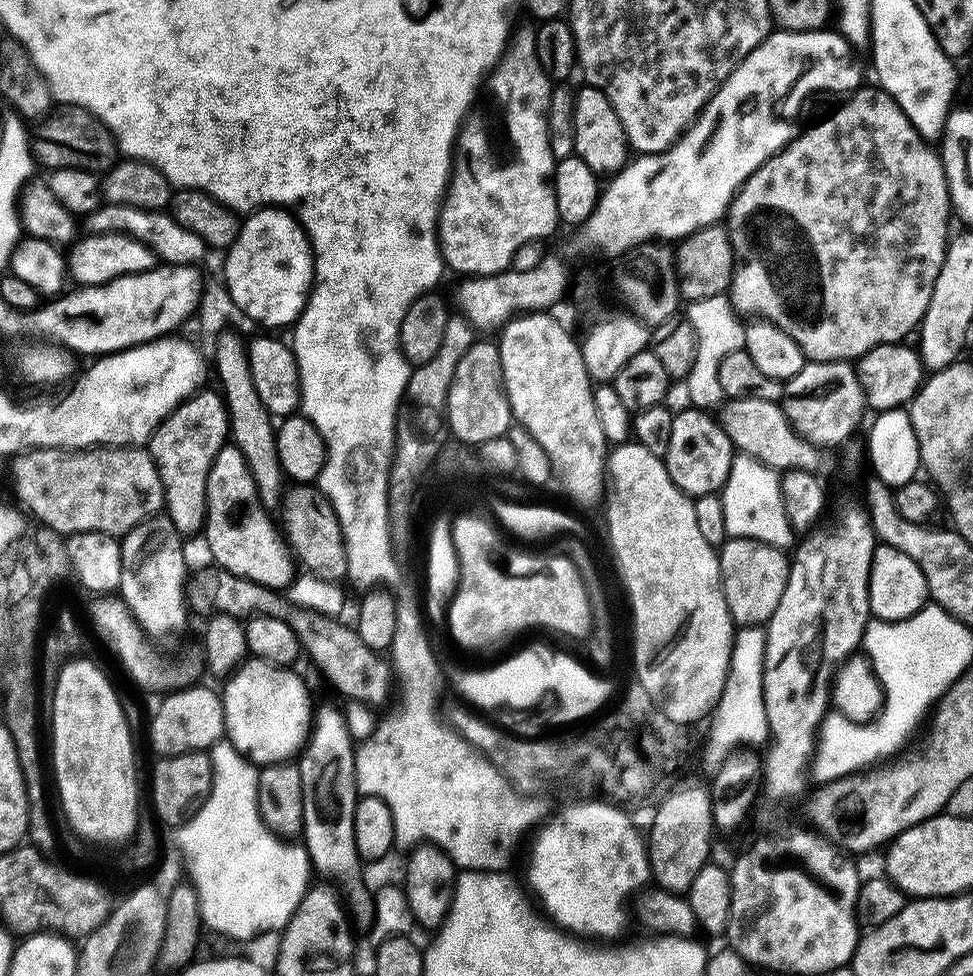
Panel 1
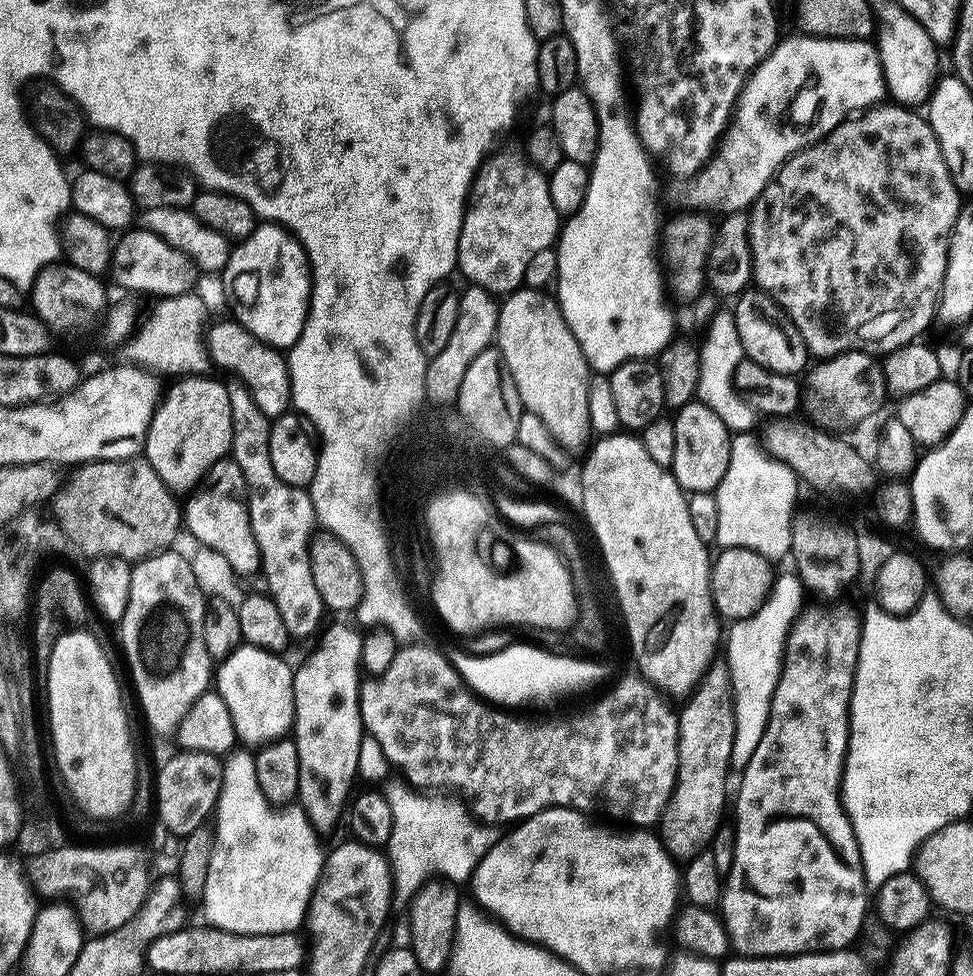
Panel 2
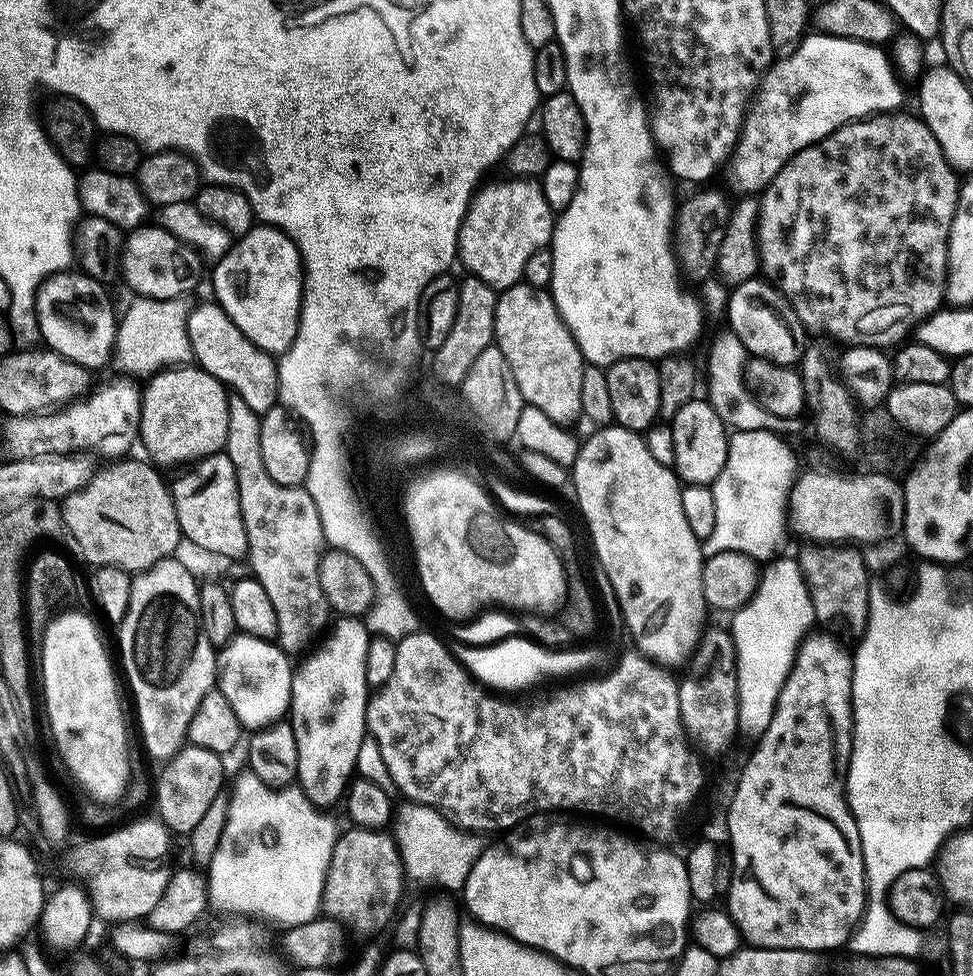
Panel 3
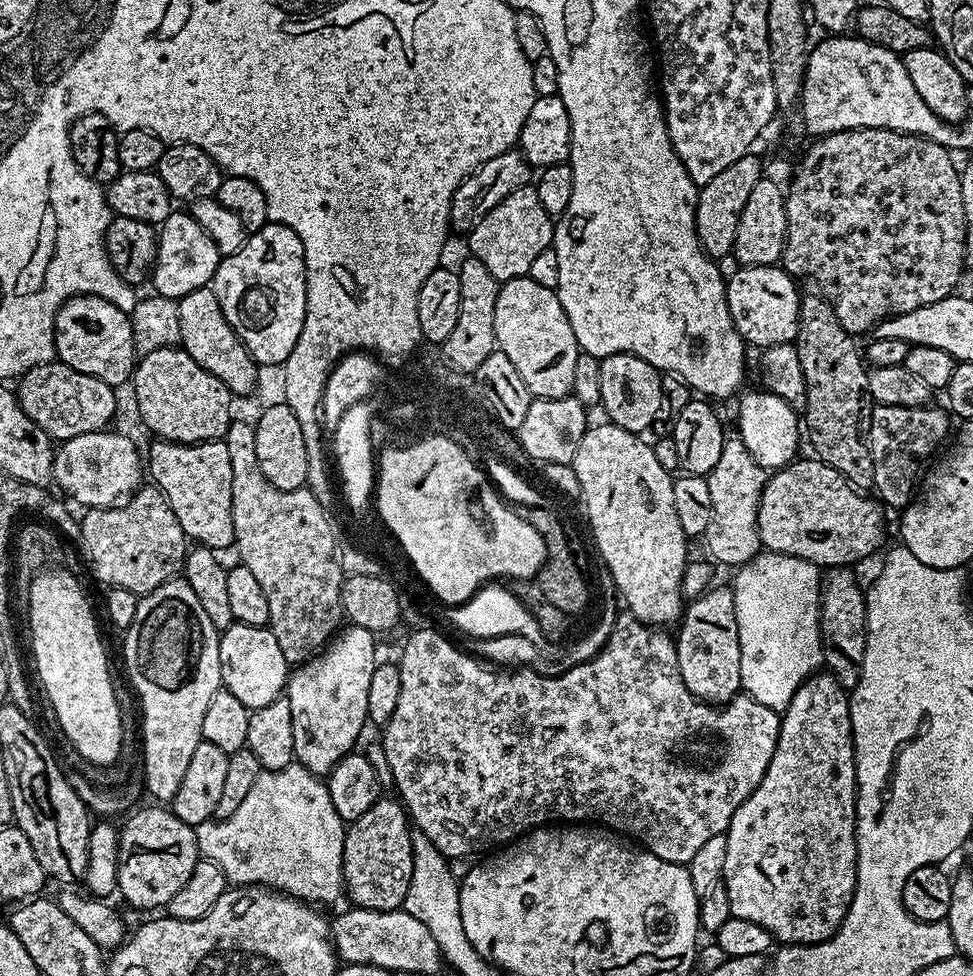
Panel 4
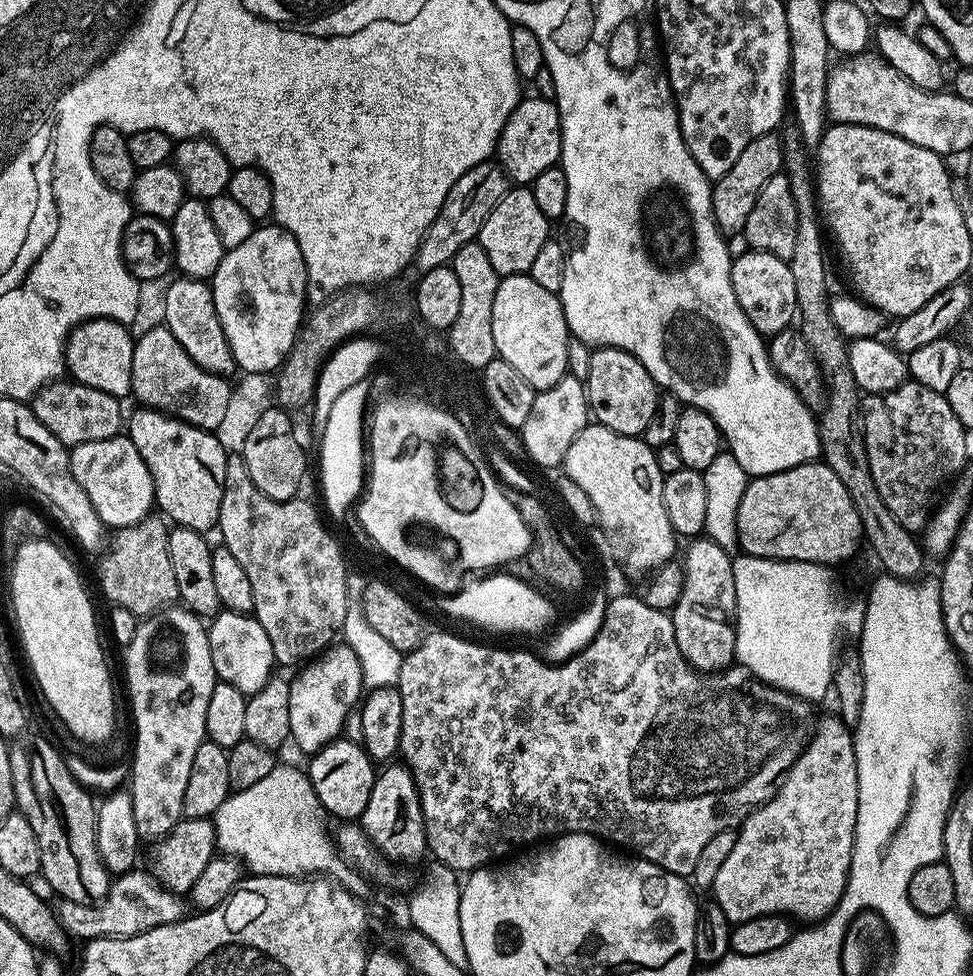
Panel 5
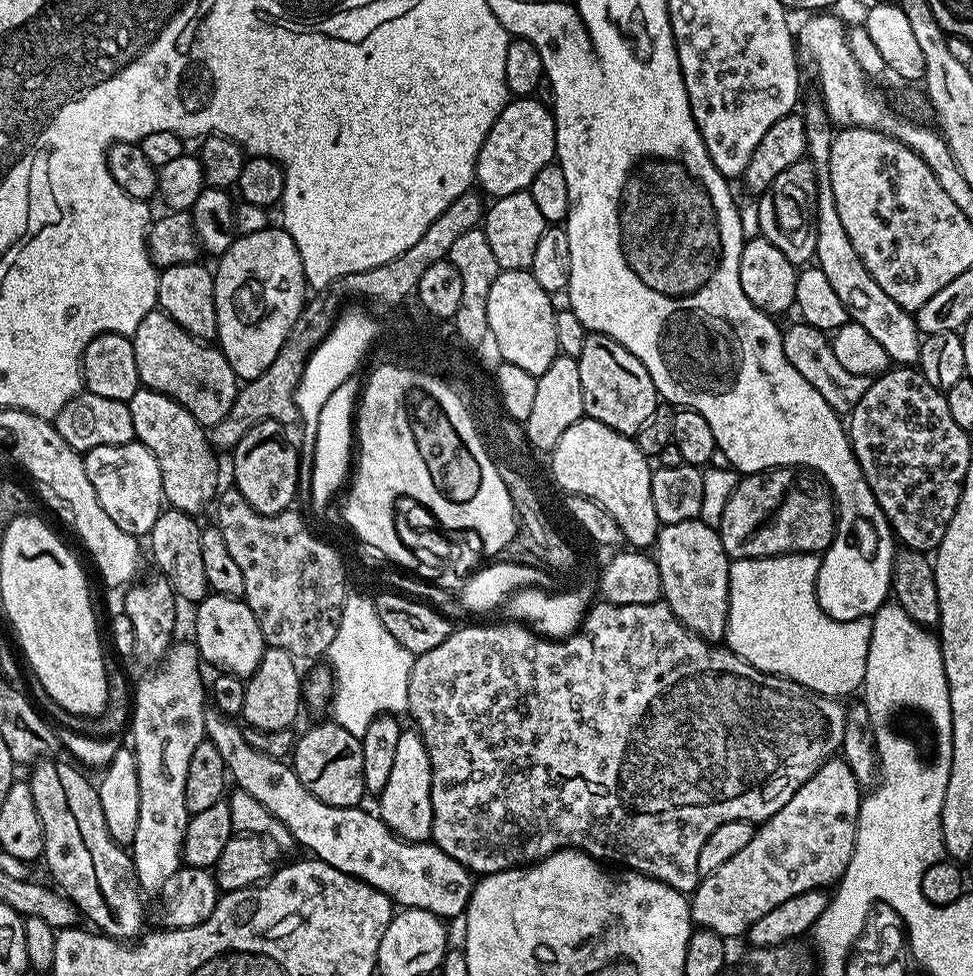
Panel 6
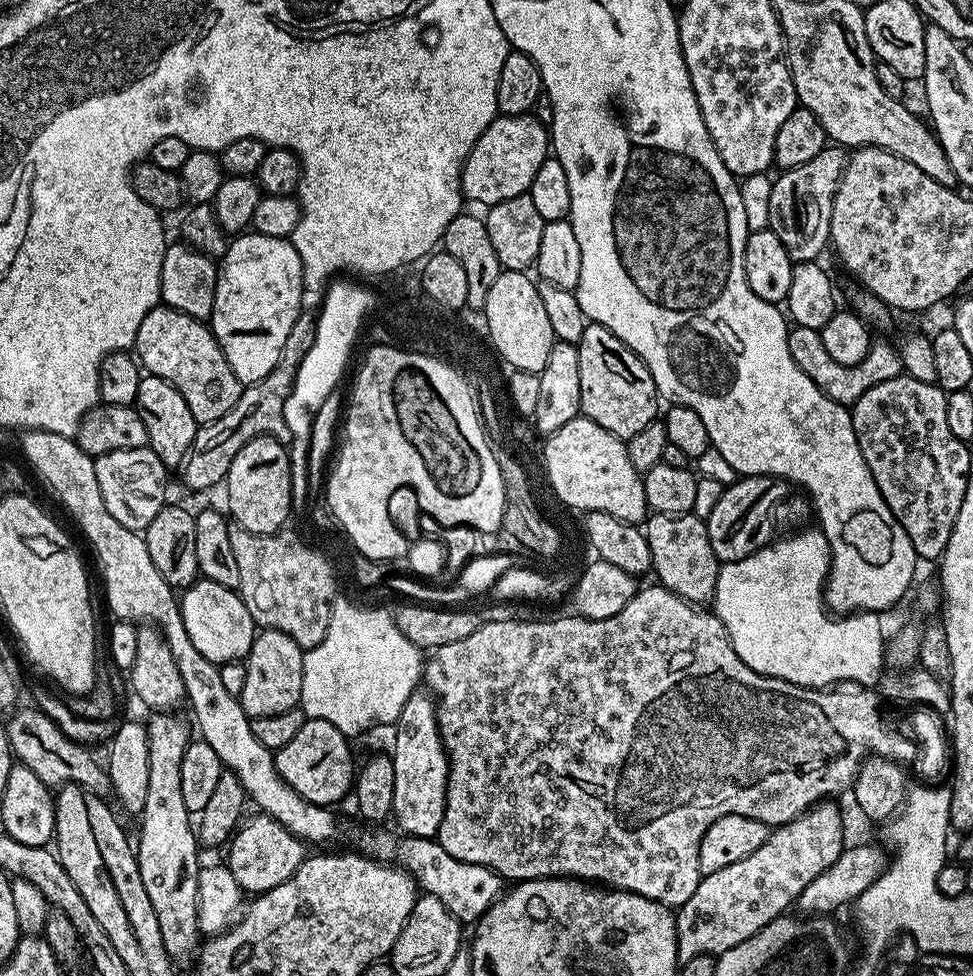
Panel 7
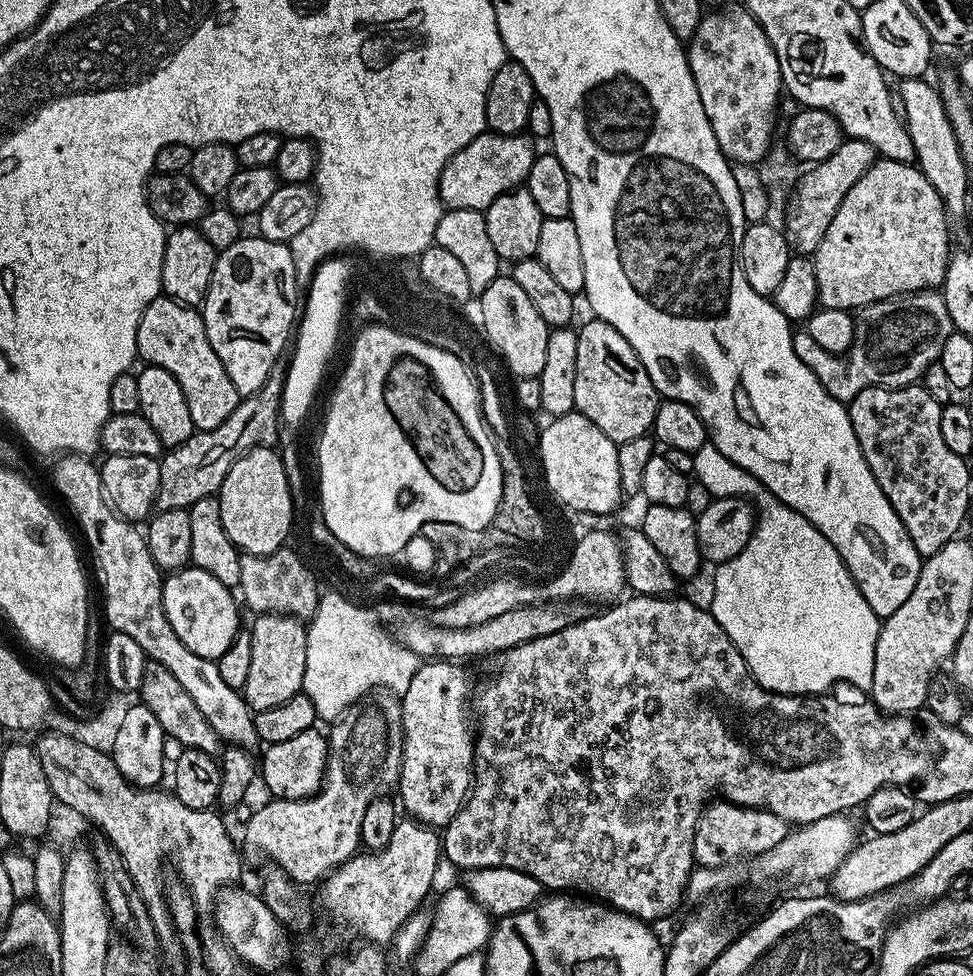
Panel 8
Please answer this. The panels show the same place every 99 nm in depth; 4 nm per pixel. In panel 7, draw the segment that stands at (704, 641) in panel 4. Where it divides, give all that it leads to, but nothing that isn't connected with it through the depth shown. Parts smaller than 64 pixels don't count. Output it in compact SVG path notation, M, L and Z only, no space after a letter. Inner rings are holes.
M695 514L647 517L646 535L652 555L652 572L660 587L669 588L693 606L704 606L715 597L721 561L710 547L708 525Z

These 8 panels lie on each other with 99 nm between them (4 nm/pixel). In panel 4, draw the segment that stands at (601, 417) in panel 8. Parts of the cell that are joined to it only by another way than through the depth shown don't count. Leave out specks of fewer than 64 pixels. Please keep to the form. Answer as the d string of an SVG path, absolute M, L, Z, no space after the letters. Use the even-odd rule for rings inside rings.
M628 352L605 356L600 360L601 394L599 407L611 423L622 430L644 434L653 423L657 423L662 402L661 373L650 362Z

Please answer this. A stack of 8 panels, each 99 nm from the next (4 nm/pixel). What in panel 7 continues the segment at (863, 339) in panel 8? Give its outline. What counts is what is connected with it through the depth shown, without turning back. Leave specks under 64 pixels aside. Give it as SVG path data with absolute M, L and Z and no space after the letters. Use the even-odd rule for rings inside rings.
M793 327L788 334L788 345L790 346L790 358L794 358L798 370L802 370L802 374L806 374L806 378L810 378L810 382L814 382L814 386L822 390L822 394L826 394L834 402L845 406L856 404L858 398L866 394L866 390L901 375L902 372L899 351L880 339L870 346L866 358L862 358L862 362L854 366L842 366L834 362L834 358L826 354L826 346L822 346L822 338L815 328Z

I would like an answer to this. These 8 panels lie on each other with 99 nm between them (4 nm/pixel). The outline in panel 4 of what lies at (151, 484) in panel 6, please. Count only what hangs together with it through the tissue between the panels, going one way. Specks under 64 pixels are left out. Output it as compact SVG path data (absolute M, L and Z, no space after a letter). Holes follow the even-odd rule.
M108 431L78 434L65 440L53 458L51 479L55 486L69 492L85 509L113 507L119 496L127 497L137 487L140 472L142 476L142 456L136 453L131 438Z

